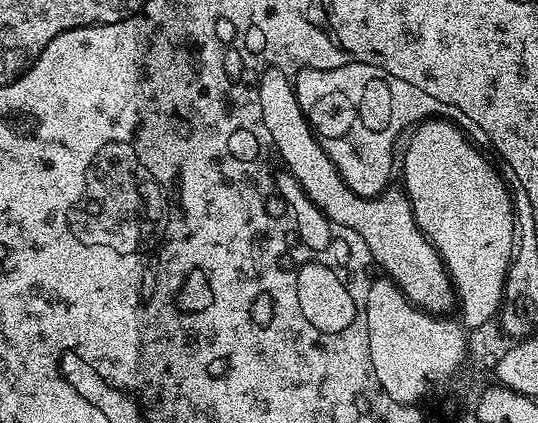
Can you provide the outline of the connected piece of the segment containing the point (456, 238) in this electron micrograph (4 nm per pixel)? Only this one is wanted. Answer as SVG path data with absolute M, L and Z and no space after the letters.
M428 118L416 123L410 136L411 141L408 142L407 149L404 152L402 149L401 152L401 168L403 164L401 187L411 195L411 200L415 200L415 216L419 216L419 224L423 224L423 228L431 232L431 244L439 251L443 265L451 275L451 285L455 288L457 313L459 312L461 323L446 320L442 314L436 314L432 320L427 320L427 310L416 306L407 296L399 296L399 292L395 292L395 284L375 284L375 288L371 288L371 356L375 356L375 368L379 368L379 380L383 380L383 384L387 384L387 392L391 392L391 396L399 396L399 400L415 400L415 396L423 396L423 392L427 392L431 384L439 384L439 380L447 380L447 376L455 372L455 367L459 365L459 356L463 356L463 344L467 341L465 329L471 324L479 324L479 320L487 320L487 316L498 316L499 309L503 307L503 291L507 281L507 271L511 265L511 260L507 256L507 252L511 252L511 204L507 204L507 192L503 192L503 184L495 180L495 172L487 168L487 160L483 160L483 156L475 156L475 152L467 148L467 140L463 140L463 136L455 132L455 123L446 118Z

